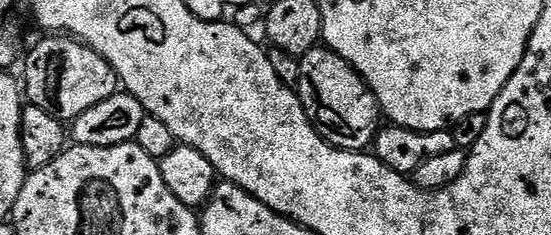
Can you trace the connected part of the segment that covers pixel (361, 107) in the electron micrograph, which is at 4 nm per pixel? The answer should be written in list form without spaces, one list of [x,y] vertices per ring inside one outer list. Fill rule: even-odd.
[[[324,45],[312,47],[306,55],[300,56],[298,63],[301,64],[297,67],[295,90],[305,116],[318,135],[332,147],[342,147],[344,151],[368,148],[379,127],[379,108],[377,98],[369,92],[359,72]]]

